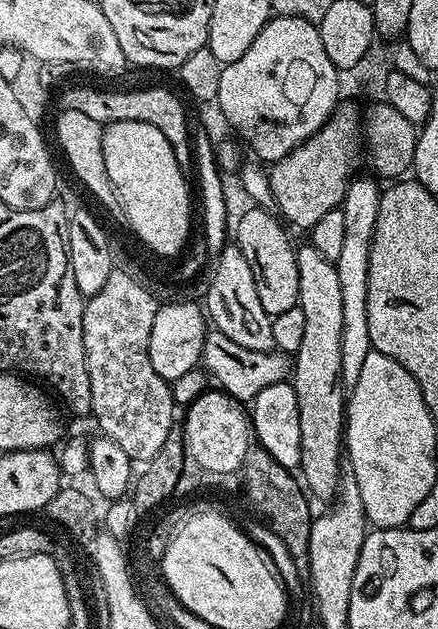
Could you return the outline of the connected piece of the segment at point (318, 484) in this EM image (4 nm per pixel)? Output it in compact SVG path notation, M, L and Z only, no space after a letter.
M309 243L299 244L294 254L296 267L300 271L298 305L304 311L306 320L300 351L292 357L292 384L296 391L296 403L300 407L300 451L302 452L300 477L315 498L318 496L330 499L338 492L338 477L342 474L344 426L348 404L347 394L342 392L340 383L340 331L344 331L344 302L340 296L340 275L336 271L334 262L324 259L324 255L320 255L320 251L316 251L316 247Z

